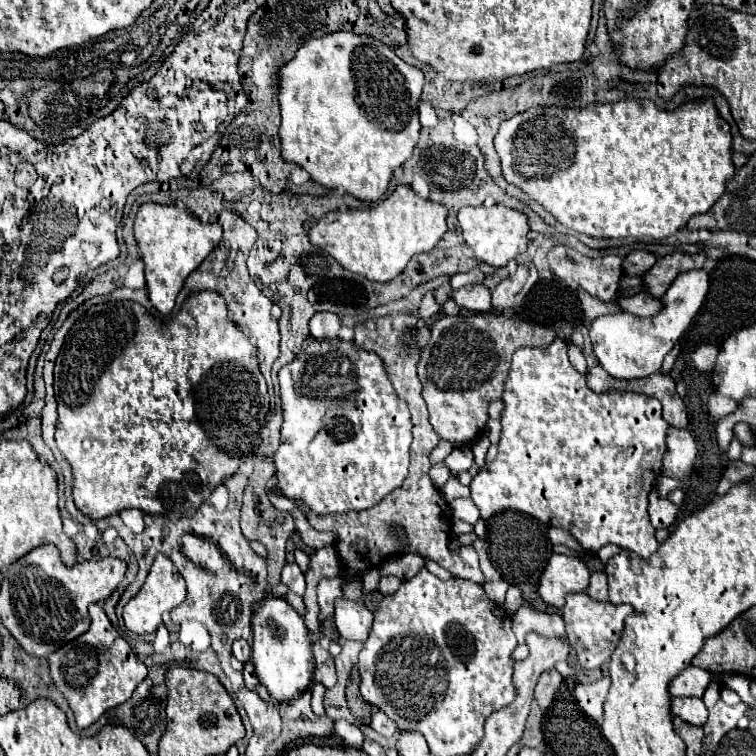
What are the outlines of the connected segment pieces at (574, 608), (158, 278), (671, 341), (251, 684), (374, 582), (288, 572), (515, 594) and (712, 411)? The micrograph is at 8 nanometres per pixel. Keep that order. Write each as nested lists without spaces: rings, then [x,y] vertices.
[[[584,592],[566,596],[566,604],[562,608],[562,618],[566,622],[566,634],[568,634],[570,646],[574,648],[582,666],[592,670],[592,668],[598,668],[610,660],[610,656],[620,640],[620,634],[624,628],[624,618],[628,614],[632,614],[630,604],[614,606],[610,602],[596,602]]]
[[[154,202],[140,206],[134,220],[134,238],[140,250],[140,258],[144,262],[148,298],[158,312],[168,314],[174,308],[174,300],[180,288],[184,286],[184,280],[216,248],[220,236],[222,236],[220,224],[204,224],[188,210]]]
[[[704,268],[682,272],[664,294],[664,308],[650,318],[638,318],[630,312],[598,316],[590,322],[590,340],[600,366],[614,378],[646,378],[656,374],[664,356],[674,348],[678,338],[688,330],[698,314],[710,286],[710,276]]]
[[[252,662],[244,664],[244,682],[246,682],[246,688],[250,688],[250,690],[256,690],[260,686],[260,682],[254,674],[254,664]]]
[[[376,568],[368,570],[364,576],[364,594],[370,594],[374,588],[378,588],[378,580],[380,580],[380,572]]]
[[[286,564],[282,570],[282,582],[294,590],[296,594],[304,594],[306,590],[306,580],[304,580],[304,572],[298,568],[298,564]]]
[[[511,585],[506,592],[506,600],[504,600],[504,606],[514,614],[518,608],[520,608],[520,604],[522,604],[524,600],[522,600],[522,594],[520,594],[519,588],[514,588],[514,585]]]
[[[714,392],[710,394],[707,402],[708,413],[714,420],[730,414],[736,410],[736,400],[734,398],[728,398],[728,396],[722,396],[722,394],[715,394]]]

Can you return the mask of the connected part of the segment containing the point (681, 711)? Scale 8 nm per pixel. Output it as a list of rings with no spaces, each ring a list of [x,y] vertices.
[[[674,698],[672,714],[694,726],[702,726],[708,718],[708,710],[700,698]]]

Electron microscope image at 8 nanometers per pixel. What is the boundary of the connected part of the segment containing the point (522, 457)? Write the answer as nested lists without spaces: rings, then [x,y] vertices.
[[[560,338],[544,348],[520,348],[514,352],[502,400],[506,408],[498,456],[480,468],[470,482],[472,500],[482,518],[488,520],[504,510],[524,512],[542,524],[570,532],[586,552],[598,552],[606,544],[616,544],[648,560],[658,550],[646,512],[648,492],[654,488],[658,474],[662,474],[664,440],[670,428],[662,418],[662,404],[636,392],[592,392],[584,376],[572,368],[566,342]]]

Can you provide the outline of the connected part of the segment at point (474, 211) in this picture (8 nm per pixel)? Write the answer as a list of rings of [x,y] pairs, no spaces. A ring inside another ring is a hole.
[[[494,204],[490,208],[486,206],[466,206],[458,212],[458,222],[462,226],[462,236],[468,248],[472,248],[478,262],[490,264],[494,268],[506,266],[510,260],[514,260],[518,254],[522,254],[528,246],[528,220],[520,210],[506,208],[502,204]]]

